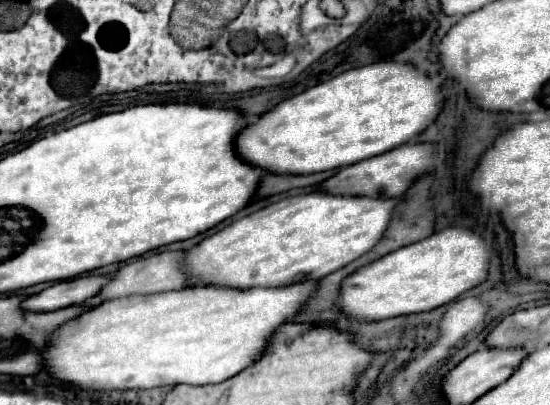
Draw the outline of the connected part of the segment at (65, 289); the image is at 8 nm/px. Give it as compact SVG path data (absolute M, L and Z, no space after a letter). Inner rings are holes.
M107 275L101 277L81 277L73 281L55 283L41 293L27 297L21 307L23 311L57 311L69 305L77 305L85 299L91 299L99 293L99 289L109 281Z

